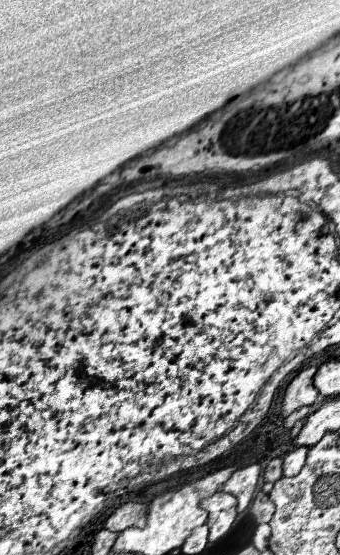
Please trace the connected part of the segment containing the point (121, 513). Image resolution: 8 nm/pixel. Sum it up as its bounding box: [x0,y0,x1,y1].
[105,501,147,533]

